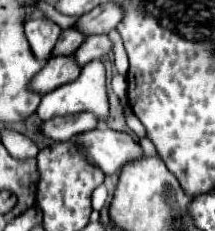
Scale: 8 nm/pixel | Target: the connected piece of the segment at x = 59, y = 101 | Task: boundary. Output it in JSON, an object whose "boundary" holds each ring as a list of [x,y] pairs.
{"boundary":[[[91,60],[85,64],[77,80],[45,94],[37,108],[41,120],[77,112],[91,112],[99,122],[105,122],[109,118],[105,66],[101,60]]]}

